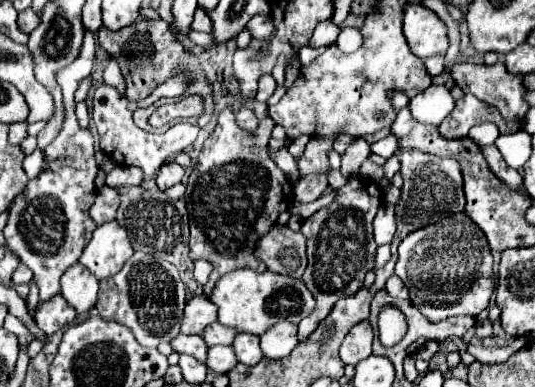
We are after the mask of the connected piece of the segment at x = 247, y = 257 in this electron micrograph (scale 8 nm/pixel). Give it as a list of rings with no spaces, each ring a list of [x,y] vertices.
[[[223,109],[219,113],[215,131],[207,137],[197,157],[197,165],[189,175],[185,193],[191,227],[189,257],[205,259],[213,265],[213,273],[205,285],[207,295],[215,281],[233,269],[249,267],[261,273],[267,271],[265,263],[253,257],[253,247],[281,215],[281,203],[283,211],[289,209],[291,197],[289,179],[267,155],[267,143],[273,125],[275,123],[269,117],[263,119],[259,123],[257,135],[251,137],[239,129],[235,123],[235,113],[231,109]]]

